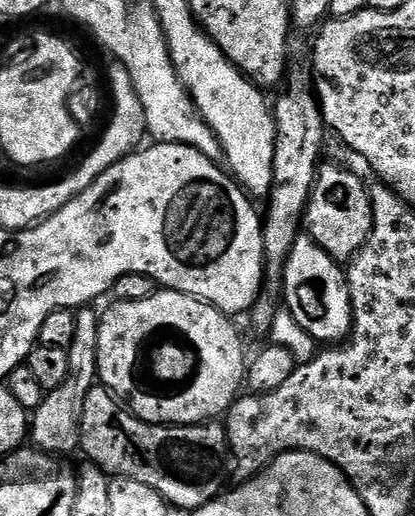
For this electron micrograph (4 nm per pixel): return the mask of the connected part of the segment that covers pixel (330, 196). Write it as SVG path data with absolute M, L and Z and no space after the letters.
M319 163L316 185L312 189L310 204L306 206L304 227L324 253L339 261L353 260L374 228L370 187L362 184L360 176L353 175L338 163Z

